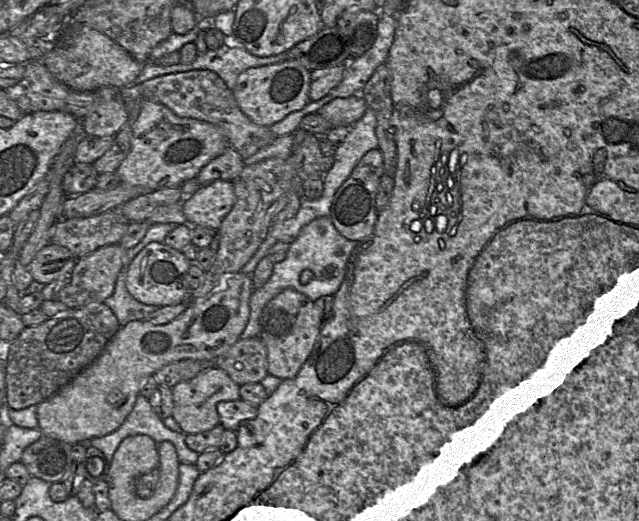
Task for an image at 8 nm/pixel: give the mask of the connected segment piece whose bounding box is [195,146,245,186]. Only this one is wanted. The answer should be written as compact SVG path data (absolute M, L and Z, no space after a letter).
M227 146L219 156L202 167L195 178L201 186L206 186L216 180L232 182L244 167L240 154L231 146Z

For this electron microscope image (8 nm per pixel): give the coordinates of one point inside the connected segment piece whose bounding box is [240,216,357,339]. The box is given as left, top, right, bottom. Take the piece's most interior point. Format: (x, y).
(319, 247)

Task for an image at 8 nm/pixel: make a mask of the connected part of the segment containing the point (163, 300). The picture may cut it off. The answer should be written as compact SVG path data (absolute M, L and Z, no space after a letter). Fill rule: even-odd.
M150 242L131 261L126 273L126 288L137 301L156 307L175 305L187 301L184 276L191 265L182 252L164 243Z

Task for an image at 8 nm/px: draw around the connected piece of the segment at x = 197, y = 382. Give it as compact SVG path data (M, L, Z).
M211 366L198 373L194 378L177 383L171 388L173 396L172 417L184 434L202 433L220 424L217 404L221 401L240 399L240 385L235 383L226 372Z

